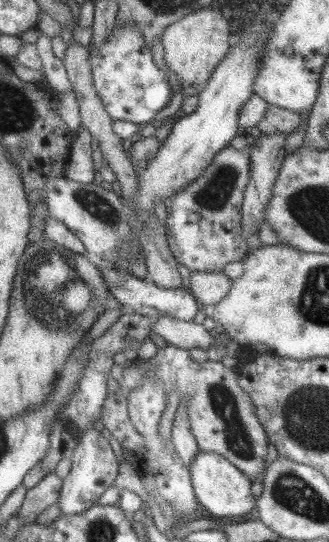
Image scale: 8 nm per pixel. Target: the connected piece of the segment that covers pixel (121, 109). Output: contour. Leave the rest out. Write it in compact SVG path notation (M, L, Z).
M123 23L114 25L109 39L101 45L95 47L91 44L87 47L89 52L89 64L91 65L92 83L96 90L98 99L101 100L105 112L113 121L123 120L133 122L142 127L147 123L153 122L154 116L166 106L173 96L167 84L165 71L159 71L152 62L151 50L143 43L143 37L135 23Z

